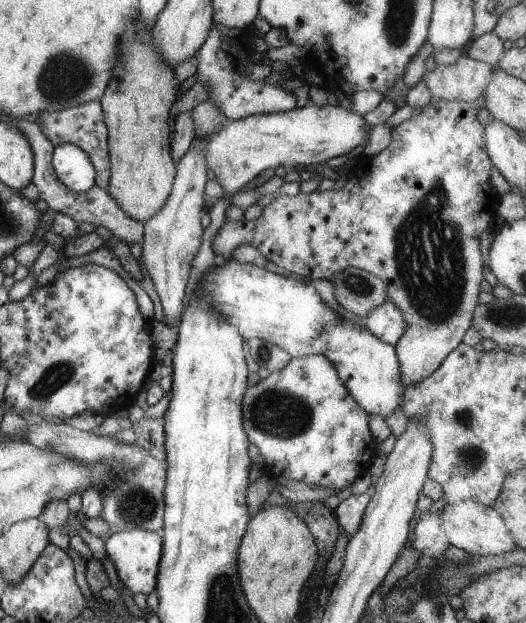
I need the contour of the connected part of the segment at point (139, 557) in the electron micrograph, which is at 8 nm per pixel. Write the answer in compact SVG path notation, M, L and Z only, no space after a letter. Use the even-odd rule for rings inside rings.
M139 528L128 529L119 533L113 533L105 542L107 558L116 569L118 578L125 588L136 594L149 595L155 590L158 574L159 560L162 554L163 538L156 531L145 531Z

